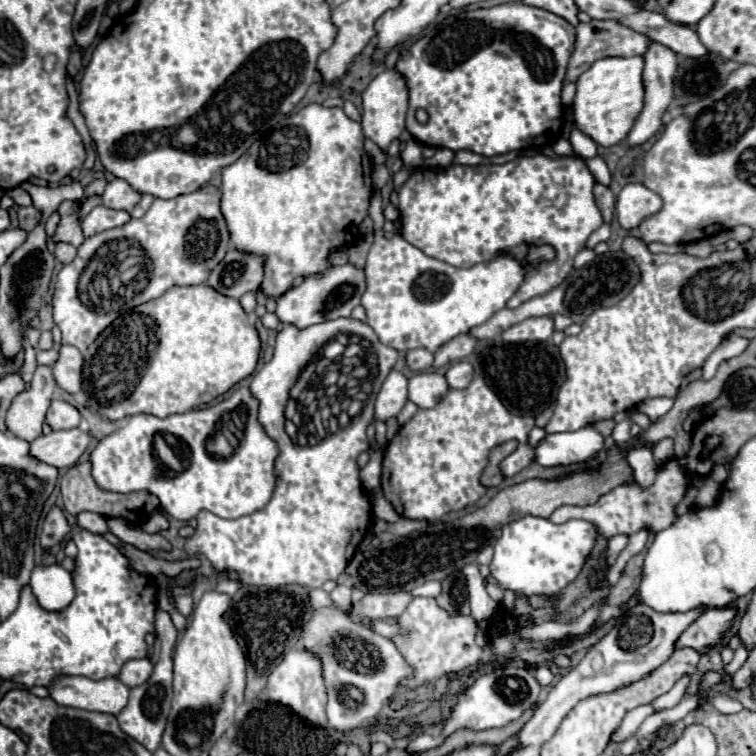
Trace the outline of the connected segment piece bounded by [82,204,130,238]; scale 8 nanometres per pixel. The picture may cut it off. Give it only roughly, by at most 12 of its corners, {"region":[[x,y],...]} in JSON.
{"region":[[100,204],[82,222],[84,236],[124,226],[128,212]]}

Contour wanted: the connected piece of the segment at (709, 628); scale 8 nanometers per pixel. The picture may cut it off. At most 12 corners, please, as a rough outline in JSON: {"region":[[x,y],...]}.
{"region":[[710,608],[678,640],[706,652],[720,644],[736,616],[732,608]]}

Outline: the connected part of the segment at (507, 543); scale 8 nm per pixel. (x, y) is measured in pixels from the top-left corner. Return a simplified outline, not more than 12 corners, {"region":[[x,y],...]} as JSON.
{"region":[[584,520],[504,526],[490,572],[502,588],[552,596],[596,542]]}

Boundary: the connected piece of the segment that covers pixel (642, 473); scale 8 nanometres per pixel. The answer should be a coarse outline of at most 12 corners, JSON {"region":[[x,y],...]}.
{"region":[[652,446],[632,450],[634,480],[648,488],[656,478]]}

